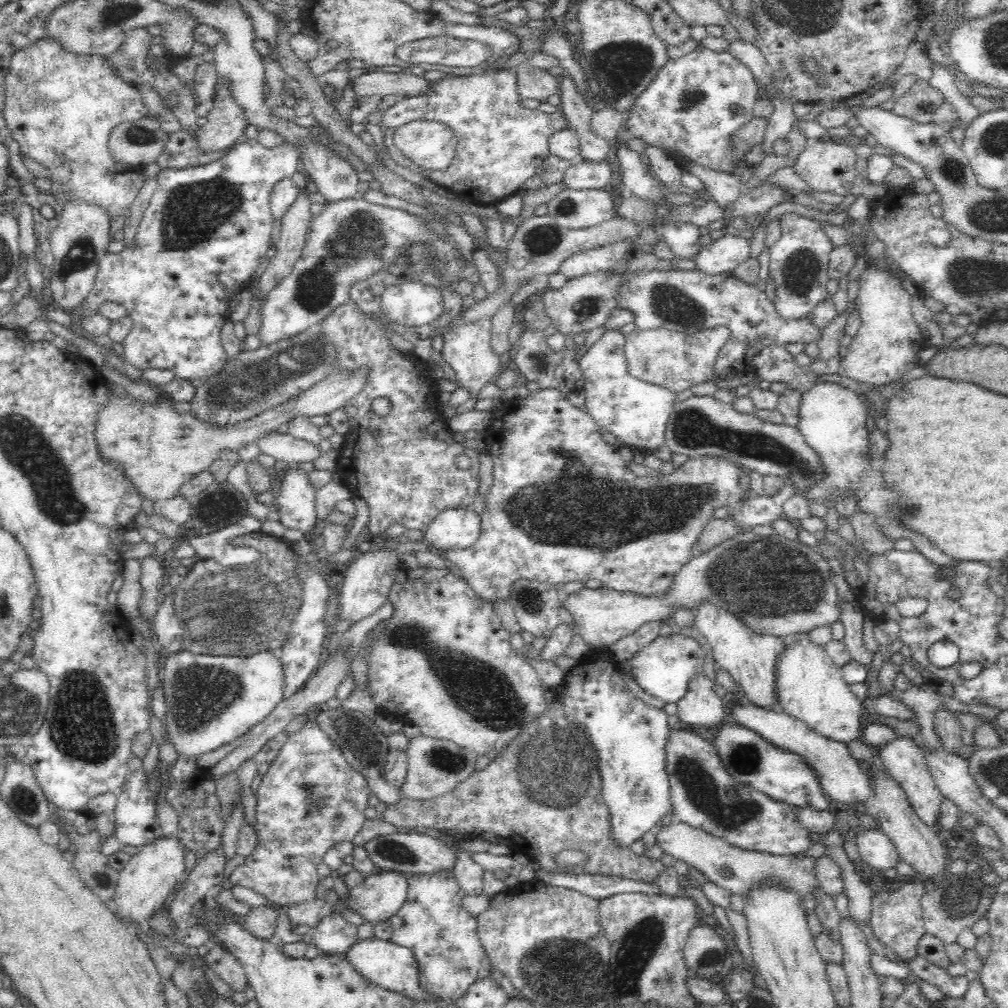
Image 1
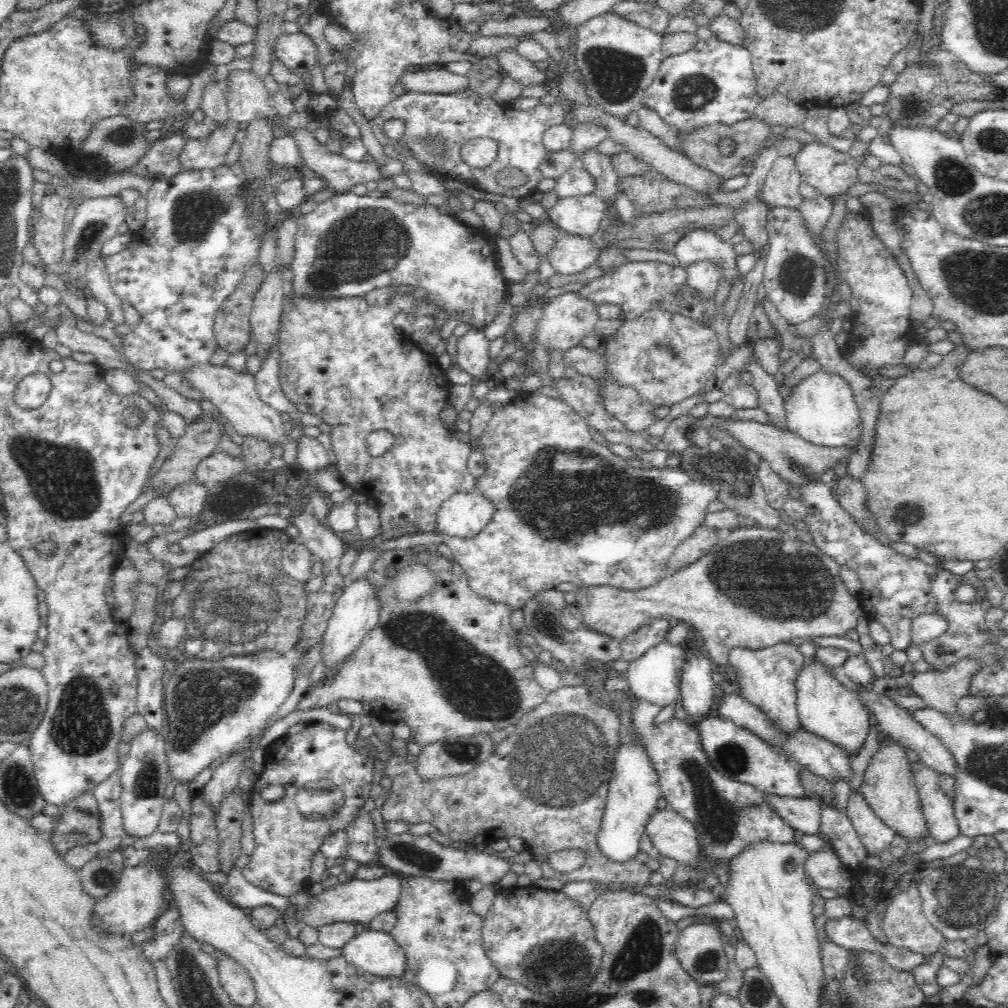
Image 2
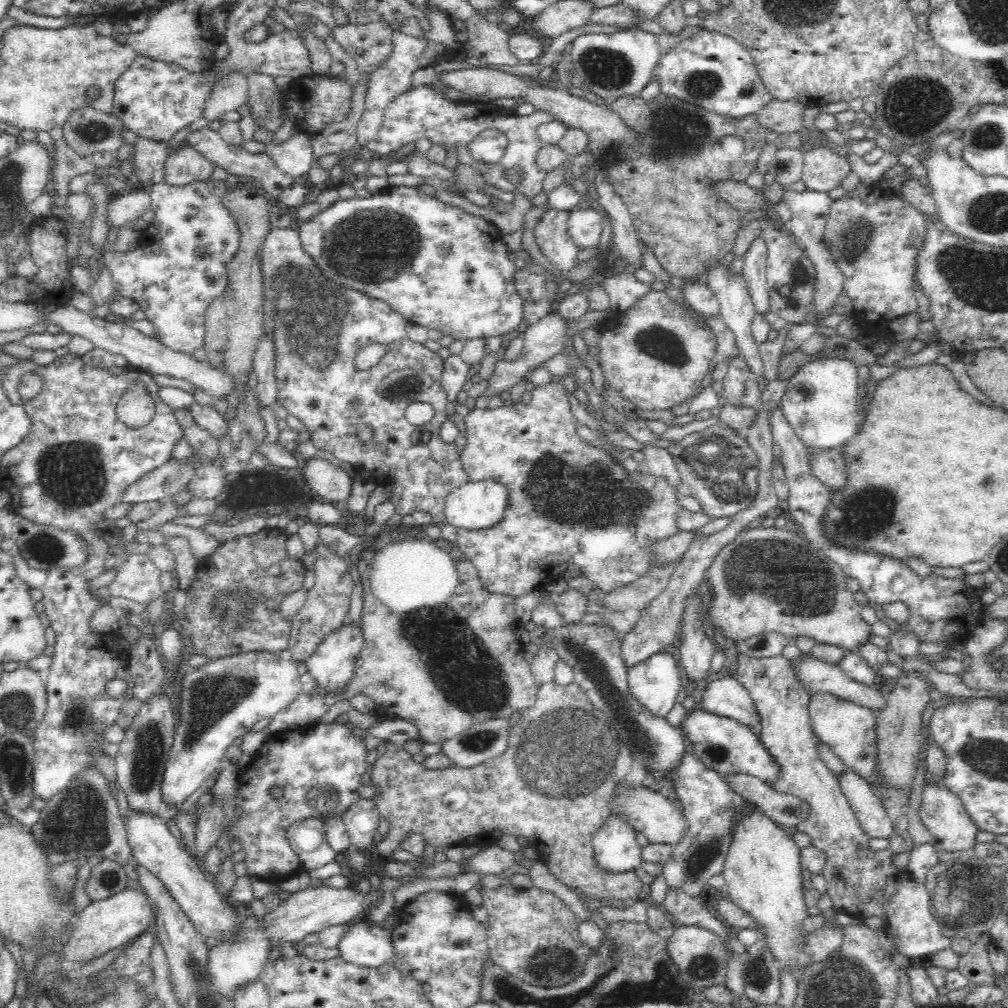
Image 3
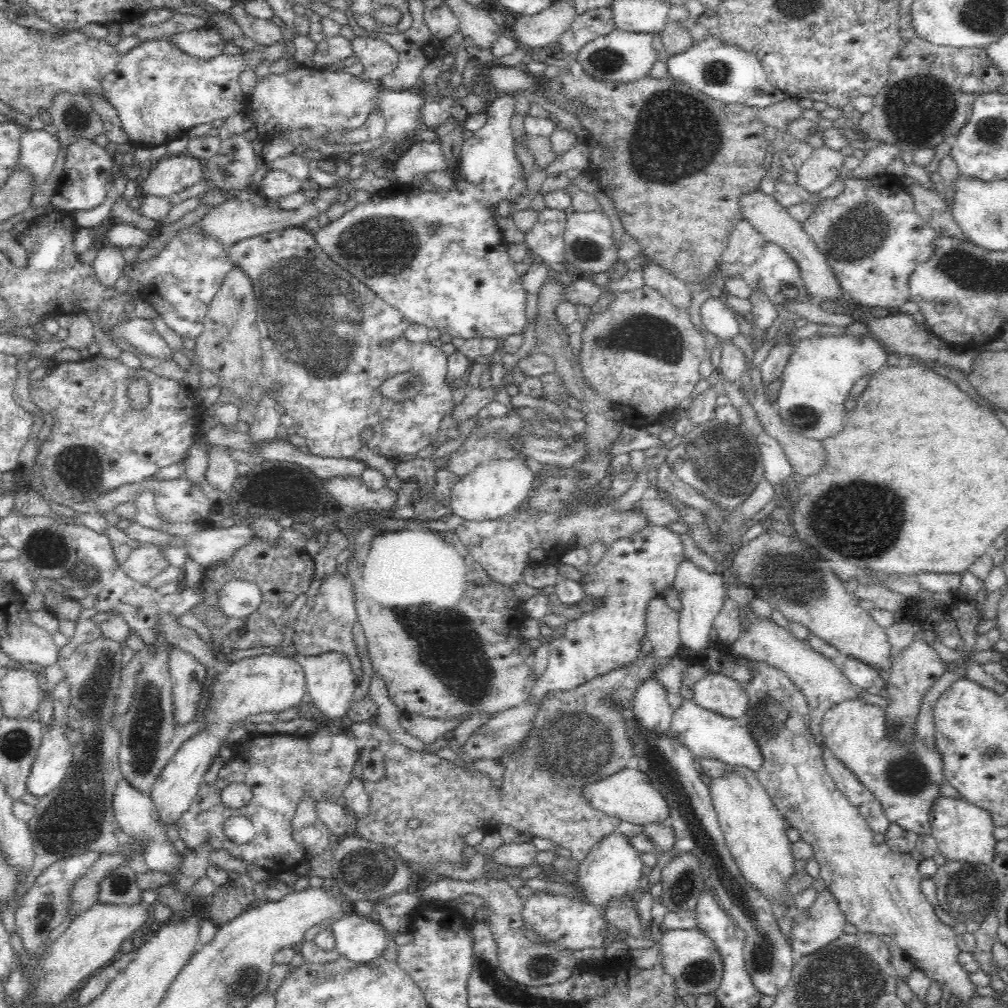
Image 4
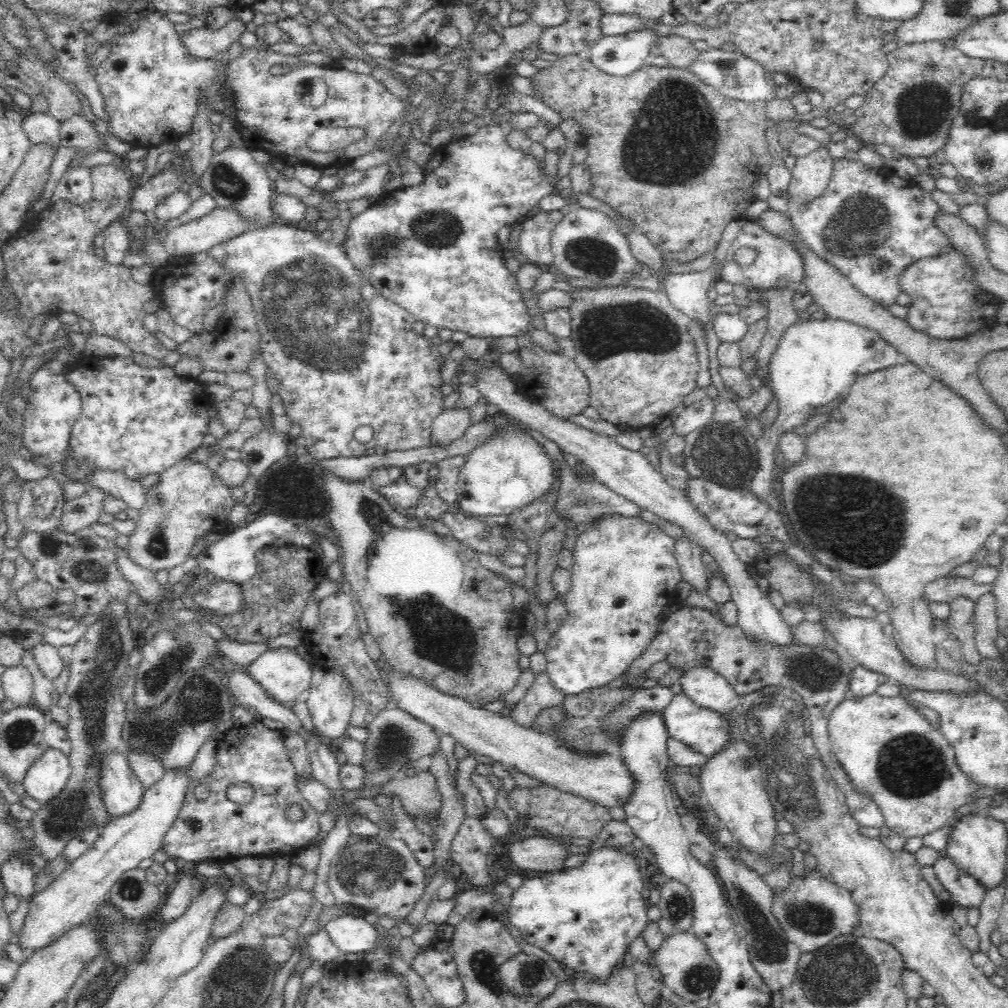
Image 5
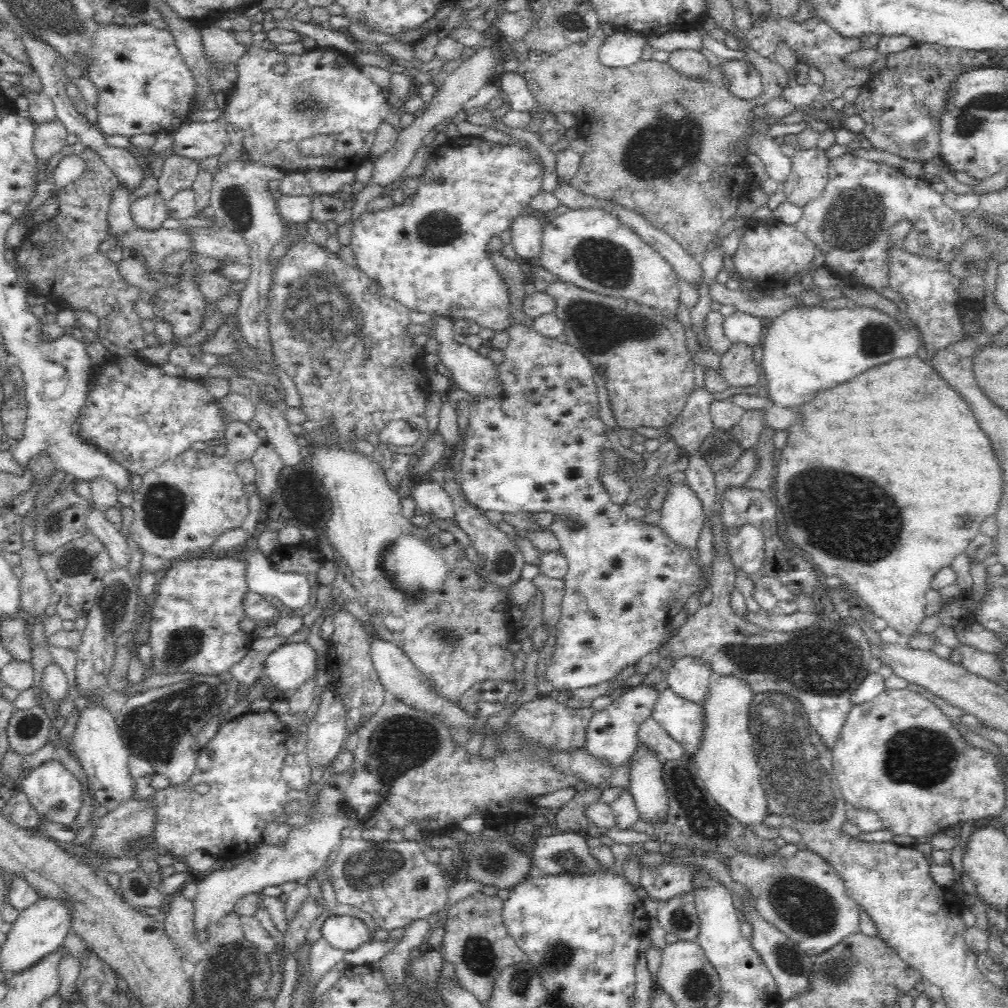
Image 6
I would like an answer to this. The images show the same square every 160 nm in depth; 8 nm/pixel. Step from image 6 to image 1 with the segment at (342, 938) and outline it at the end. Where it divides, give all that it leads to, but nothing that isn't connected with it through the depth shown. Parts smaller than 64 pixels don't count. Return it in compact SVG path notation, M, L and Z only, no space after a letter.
M366 938L366 940L357 940L348 948L345 952L344 957L348 960L348 963L361 975L364 976L370 982L374 982L387 990L394 990L395 992L405 992L411 998L431 998L435 1000L434 997L428 997L422 993L422 989L418 987L418 965L416 965L416 959L412 952L405 947L399 946L392 942L391 940L382 940L382 938Z

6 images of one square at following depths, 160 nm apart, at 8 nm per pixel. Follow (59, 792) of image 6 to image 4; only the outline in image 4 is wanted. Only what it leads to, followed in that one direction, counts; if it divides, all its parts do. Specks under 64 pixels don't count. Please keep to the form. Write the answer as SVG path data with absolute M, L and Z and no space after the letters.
M60 680L58 684L53 687L52 690L52 702L53 702L53 716L54 720L49 726L44 738L42 738L42 744L40 745L39 752L36 760L32 764L31 771L29 772L26 784L27 792L38 796L38 798L51 796L51 792L64 780L68 767L72 762L72 744L64 737L64 732L68 730L68 717L66 716L66 708L68 708L69 702L69 688L65 683L65 680Z

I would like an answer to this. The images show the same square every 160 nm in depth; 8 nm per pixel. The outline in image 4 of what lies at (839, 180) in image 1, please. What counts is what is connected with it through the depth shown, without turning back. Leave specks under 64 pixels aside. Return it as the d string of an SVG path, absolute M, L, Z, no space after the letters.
M816 147L810 158L798 167L797 185L806 192L817 194L828 188L843 168L844 152L828 147Z

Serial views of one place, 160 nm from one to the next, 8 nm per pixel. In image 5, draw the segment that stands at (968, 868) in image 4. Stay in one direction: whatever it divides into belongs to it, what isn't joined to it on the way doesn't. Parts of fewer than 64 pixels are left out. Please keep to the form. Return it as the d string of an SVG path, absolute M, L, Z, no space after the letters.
M940 856L933 864L936 878L949 892L952 902L966 908L978 908L986 894L986 887L979 884L948 856Z

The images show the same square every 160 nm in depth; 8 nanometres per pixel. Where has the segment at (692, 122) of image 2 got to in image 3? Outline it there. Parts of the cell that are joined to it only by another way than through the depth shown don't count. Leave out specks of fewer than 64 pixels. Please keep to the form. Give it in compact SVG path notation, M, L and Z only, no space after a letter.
M700 29L661 56L653 77L660 79L660 92L698 103L716 113L743 117L757 113L775 98L760 78L753 57L734 38Z

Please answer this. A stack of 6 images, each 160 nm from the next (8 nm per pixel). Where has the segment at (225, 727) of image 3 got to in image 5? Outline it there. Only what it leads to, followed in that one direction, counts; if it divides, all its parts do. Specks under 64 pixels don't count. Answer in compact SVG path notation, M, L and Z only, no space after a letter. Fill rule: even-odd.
M290 646L266 650L247 665L245 671L260 682L274 700L290 706L305 696L313 673L304 657ZM190 767L166 770L156 784L145 789L134 810L108 817L90 846L70 862L65 872L32 898L18 938L22 952L30 955L46 949L74 926L84 923L93 910L101 905L121 874L138 867L144 858L150 858L160 850L162 837L176 818L185 797L185 788L190 782L188 772Z

